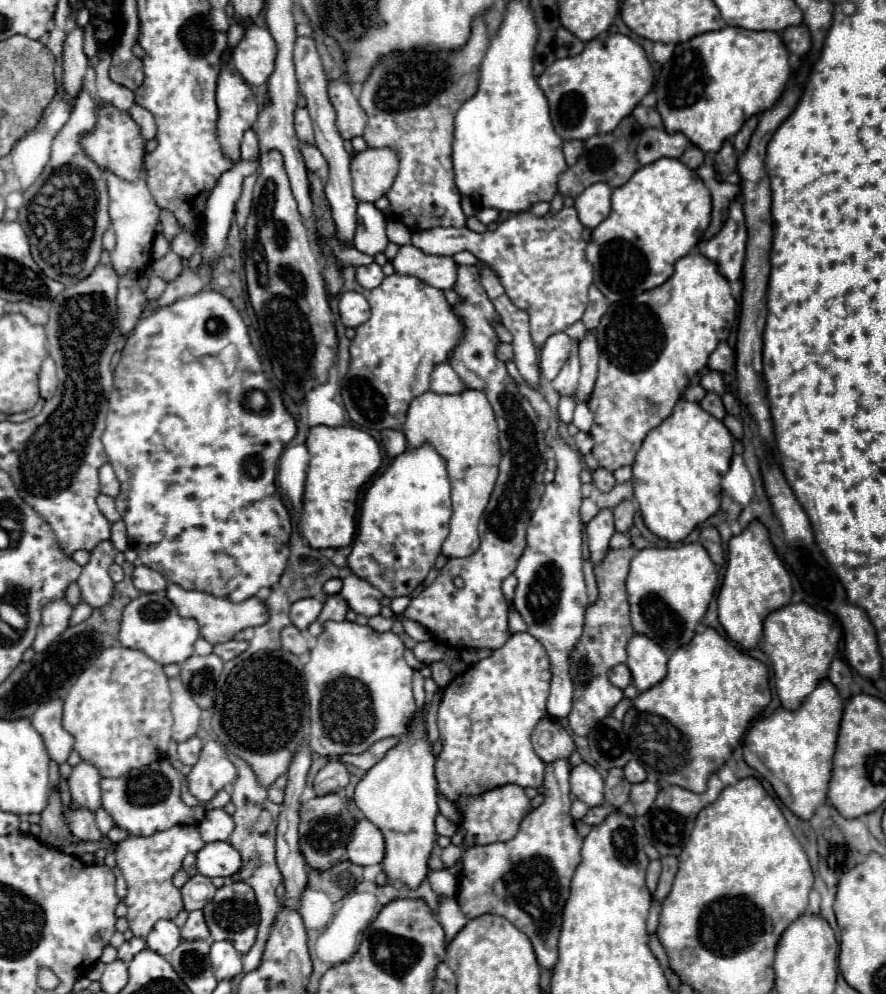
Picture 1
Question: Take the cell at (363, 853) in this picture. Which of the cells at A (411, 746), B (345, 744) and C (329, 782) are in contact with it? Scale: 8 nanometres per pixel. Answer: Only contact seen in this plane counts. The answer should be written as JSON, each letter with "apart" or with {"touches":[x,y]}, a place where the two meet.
{"A":{"touches":[379,829]},"B":"apart","C":"apart"}

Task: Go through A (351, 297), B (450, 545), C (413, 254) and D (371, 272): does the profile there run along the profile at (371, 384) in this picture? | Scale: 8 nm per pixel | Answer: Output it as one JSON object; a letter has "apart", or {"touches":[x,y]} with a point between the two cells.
{"A":{"touches":[369,311]},"B":{"touches":[410,404]},"C":{"touches":[420,280]},"D":{"touches":[377,286]}}

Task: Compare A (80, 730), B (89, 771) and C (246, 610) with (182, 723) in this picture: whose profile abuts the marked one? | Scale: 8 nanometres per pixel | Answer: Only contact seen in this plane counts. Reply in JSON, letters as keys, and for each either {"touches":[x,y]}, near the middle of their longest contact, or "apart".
{"A":{"touches":[170,711]},"B":"apart","C":"apart"}

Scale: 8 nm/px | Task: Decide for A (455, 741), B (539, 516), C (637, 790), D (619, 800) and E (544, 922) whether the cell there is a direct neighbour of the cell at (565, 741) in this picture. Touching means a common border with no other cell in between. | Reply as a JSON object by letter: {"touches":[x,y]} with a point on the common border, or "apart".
{"A":{"touches":[531,742]},"B":{"touches":[553,716]},"C":"apart","D":"apart","E":{"touches":[558,758]}}

